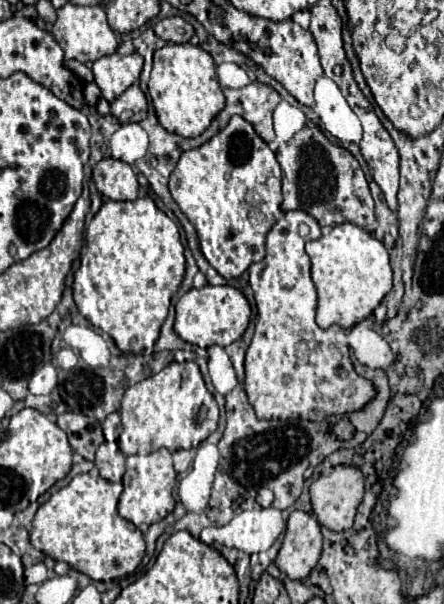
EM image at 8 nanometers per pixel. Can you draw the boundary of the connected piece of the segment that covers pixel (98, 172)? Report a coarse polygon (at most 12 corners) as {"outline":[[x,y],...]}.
{"outline":[[114,158],[94,166],[92,180],[110,200],[136,200],[134,170]]}

